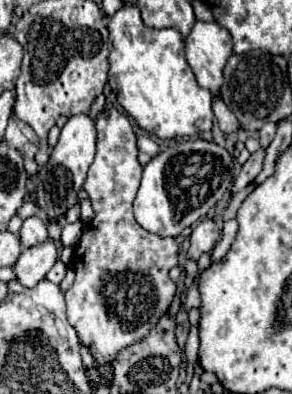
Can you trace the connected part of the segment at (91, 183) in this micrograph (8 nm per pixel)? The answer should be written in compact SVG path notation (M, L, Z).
M117 108L103 110L95 120L97 130L97 154L89 168L85 190L91 198L95 218L87 226L85 234L79 242L79 252L75 252L75 282L65 292L67 302L67 318L69 324L77 330L81 342L89 348L91 356L97 364L111 364L115 356L127 346L143 340L151 328L163 318L175 298L175 282L169 278L169 270L177 266L179 246L175 238L163 238L143 230L133 216L133 198L139 188L139 180L143 174L143 166L137 160L137 140L131 128L131 122Z

